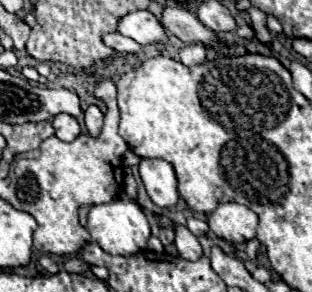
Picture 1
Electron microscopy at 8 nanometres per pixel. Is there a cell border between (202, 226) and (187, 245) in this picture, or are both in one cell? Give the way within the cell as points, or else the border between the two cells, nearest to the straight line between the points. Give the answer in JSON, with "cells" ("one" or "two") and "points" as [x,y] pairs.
{"cells":"two","points":[[186,226],[187,229],[189,229],[198,238]]}

